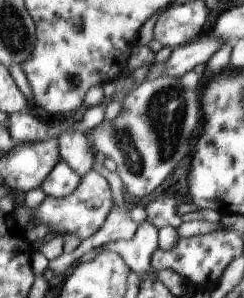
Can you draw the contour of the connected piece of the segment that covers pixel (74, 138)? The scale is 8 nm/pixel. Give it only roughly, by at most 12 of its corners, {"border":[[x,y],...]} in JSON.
{"border":[[60,134],[60,157],[81,179],[93,171],[87,134]]}

